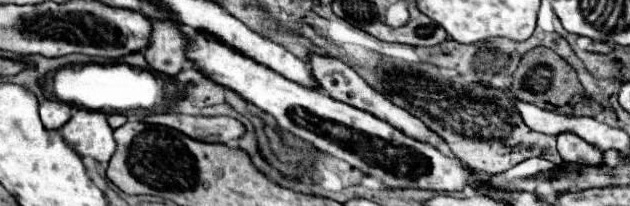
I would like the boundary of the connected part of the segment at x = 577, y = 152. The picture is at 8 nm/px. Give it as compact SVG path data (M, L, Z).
M563 133L563 137L557 137L557 149L563 161L577 163L577 165L603 165L603 155L595 153L587 141L579 141L573 133Z

